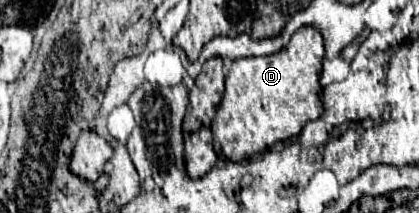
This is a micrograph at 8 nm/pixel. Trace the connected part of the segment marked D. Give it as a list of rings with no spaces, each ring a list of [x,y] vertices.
[[[302,26],[280,52],[250,56],[232,62],[226,76],[226,92],[212,120],[214,150],[218,156],[242,162],[256,152],[270,150],[276,142],[298,136],[306,122],[316,120],[322,106],[320,72],[324,40],[314,26]]]

